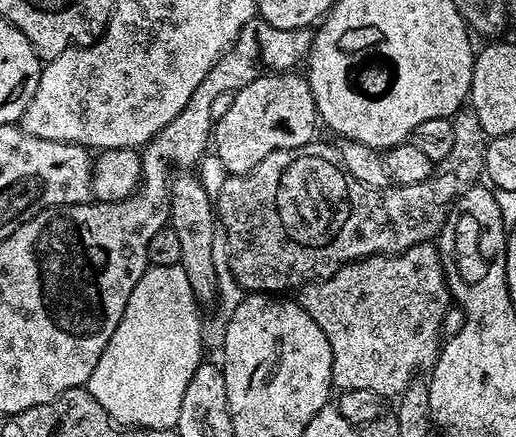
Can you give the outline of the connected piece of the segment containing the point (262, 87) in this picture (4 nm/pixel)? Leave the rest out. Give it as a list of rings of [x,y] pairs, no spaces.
[[[267,71],[257,79],[253,79],[249,87],[235,90],[234,95],[229,111],[218,117],[213,125],[213,152],[219,156],[221,163],[225,163],[228,175],[242,175],[253,171],[253,167],[257,167],[257,163],[261,163],[265,155],[273,155],[273,151],[310,145],[316,140],[315,100],[306,76],[299,74],[298,77],[295,71]]]

